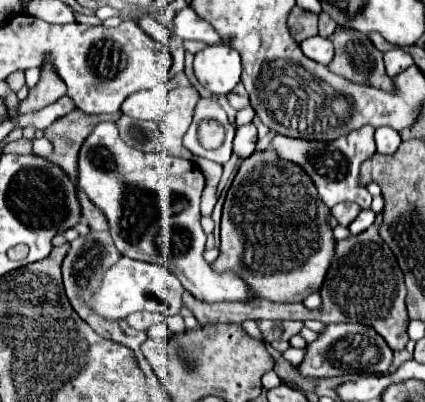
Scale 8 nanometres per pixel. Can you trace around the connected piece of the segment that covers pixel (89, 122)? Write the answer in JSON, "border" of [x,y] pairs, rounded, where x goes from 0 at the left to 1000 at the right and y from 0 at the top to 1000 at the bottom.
{"border":[[[169,274],[165,284],[136,294],[122,303],[104,338],[127,358],[127,388],[113,398],[136,403],[165,443],[179,448],[179,418],[184,418],[184,373],[193,353],[207,343],[207,333],[221,323],[226,308],[245,299],[278,299],[282,284],[202,284],[193,274]]]}

